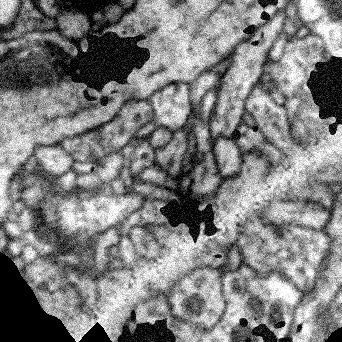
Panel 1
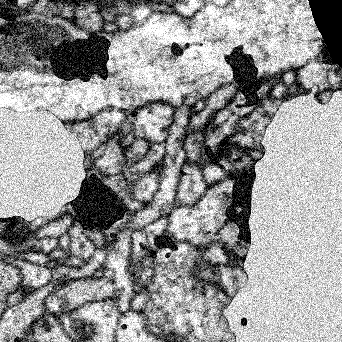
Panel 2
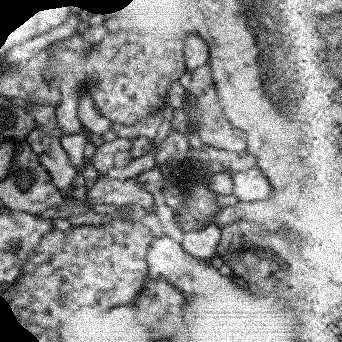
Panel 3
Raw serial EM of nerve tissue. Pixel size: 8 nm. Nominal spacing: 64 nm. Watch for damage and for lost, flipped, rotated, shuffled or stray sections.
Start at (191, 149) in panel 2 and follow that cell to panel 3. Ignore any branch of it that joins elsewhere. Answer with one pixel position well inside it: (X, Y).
(286, 297)

